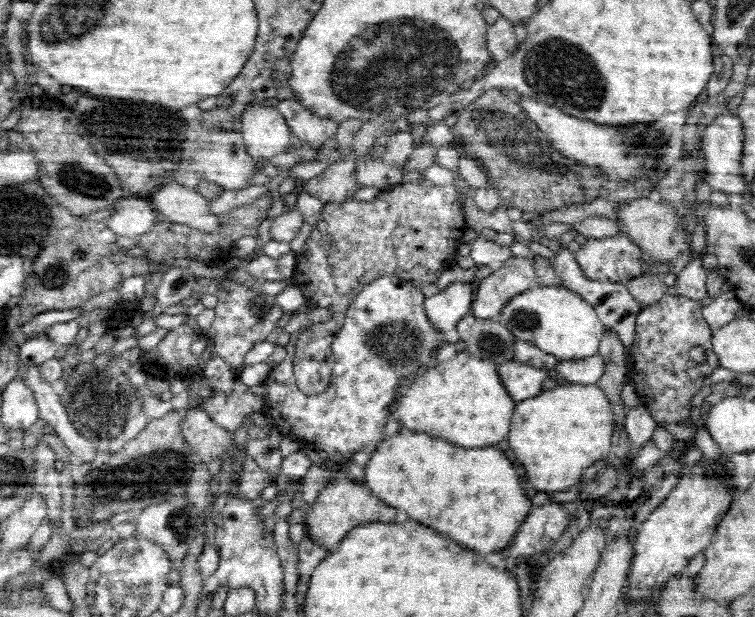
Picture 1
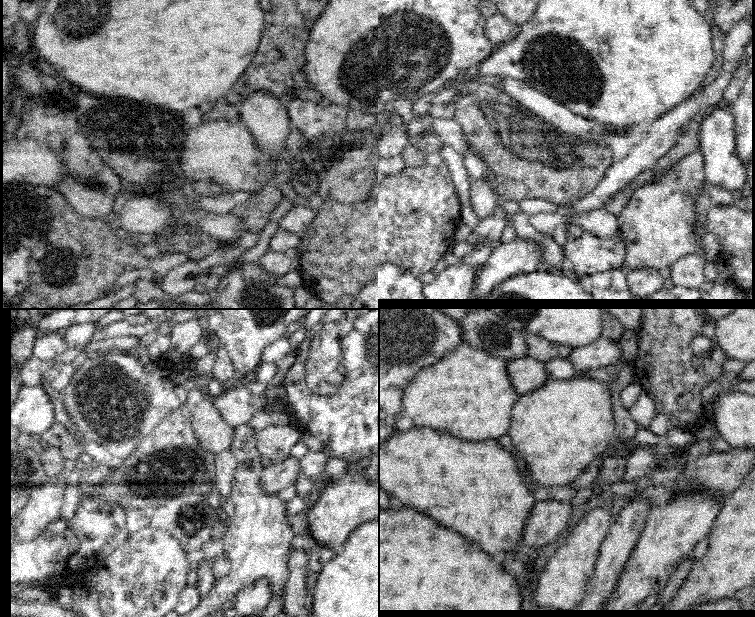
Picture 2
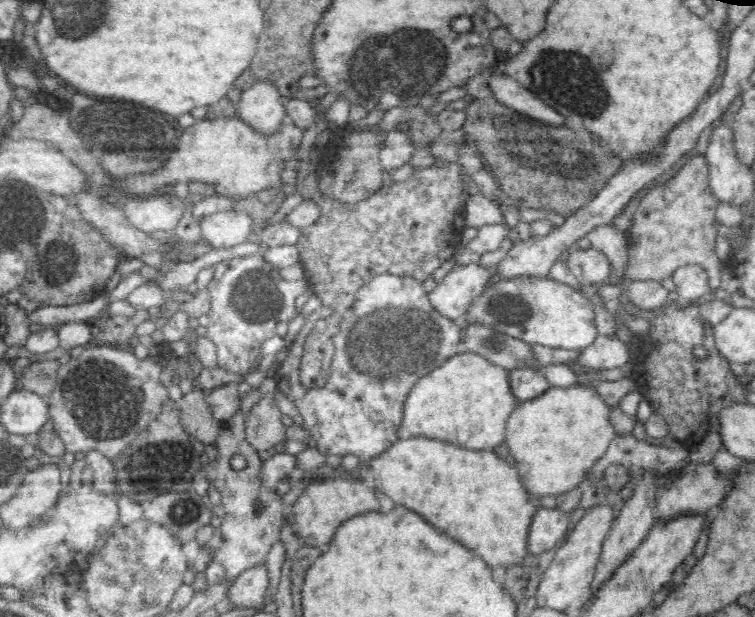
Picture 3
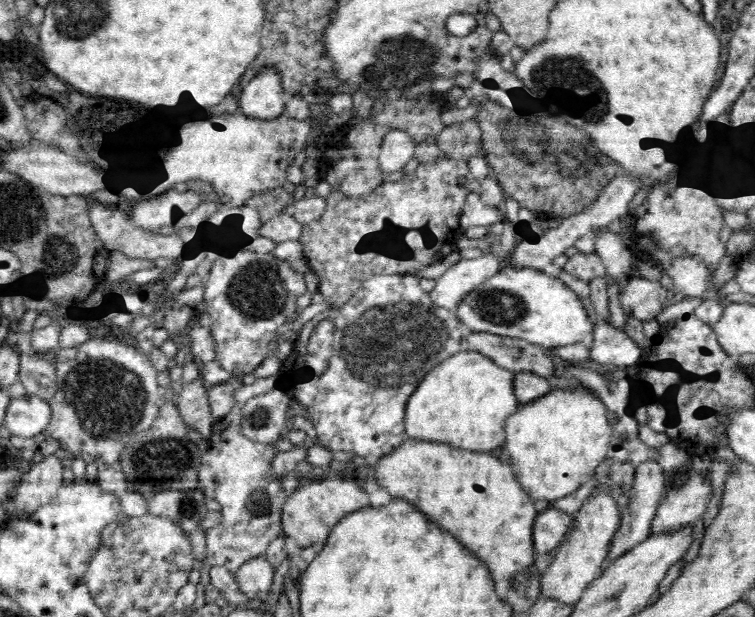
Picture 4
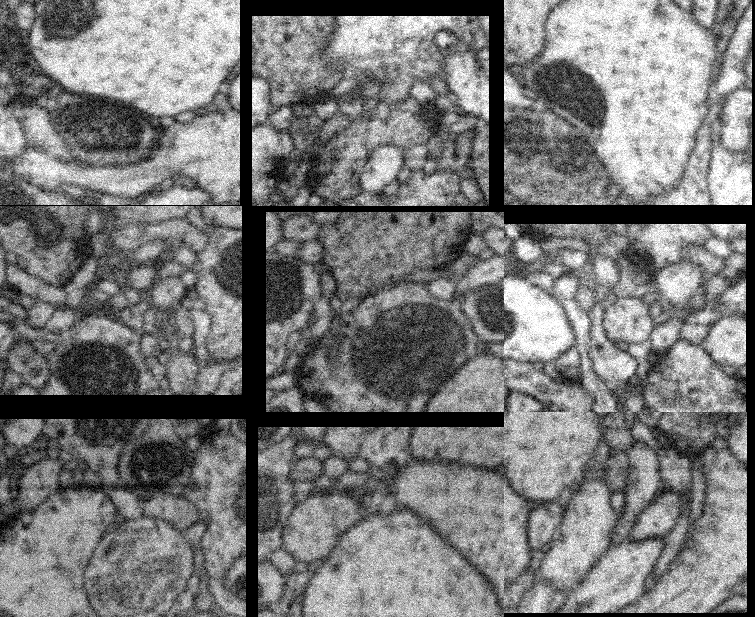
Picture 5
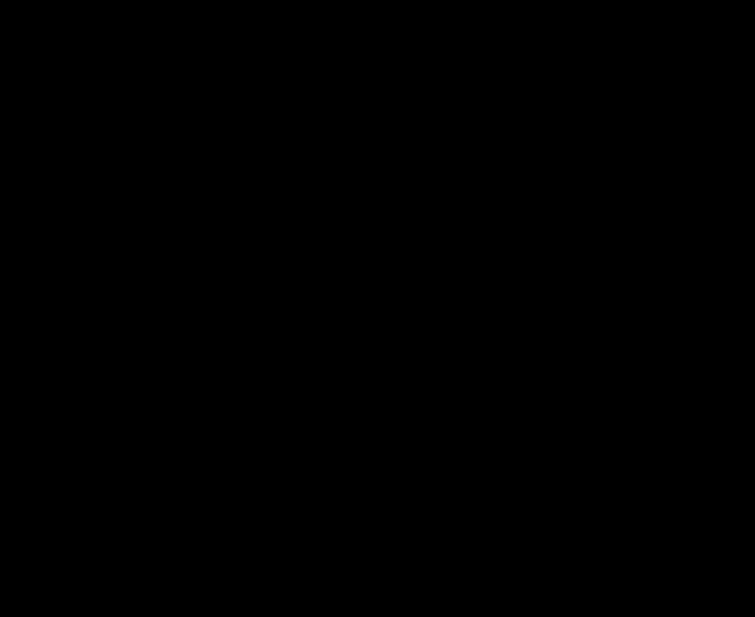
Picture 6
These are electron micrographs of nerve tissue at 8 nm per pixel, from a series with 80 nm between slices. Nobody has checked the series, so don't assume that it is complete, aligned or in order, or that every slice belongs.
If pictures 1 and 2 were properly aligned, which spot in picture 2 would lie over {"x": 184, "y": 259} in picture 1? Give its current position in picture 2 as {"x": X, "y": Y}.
{"x": 187, "y": 258}

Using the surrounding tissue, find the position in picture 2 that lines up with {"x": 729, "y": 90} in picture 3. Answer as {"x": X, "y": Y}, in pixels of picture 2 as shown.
{"x": 725, "y": 80}

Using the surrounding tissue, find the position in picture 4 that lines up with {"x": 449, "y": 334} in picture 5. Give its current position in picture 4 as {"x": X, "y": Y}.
{"x": 435, "y": 328}

